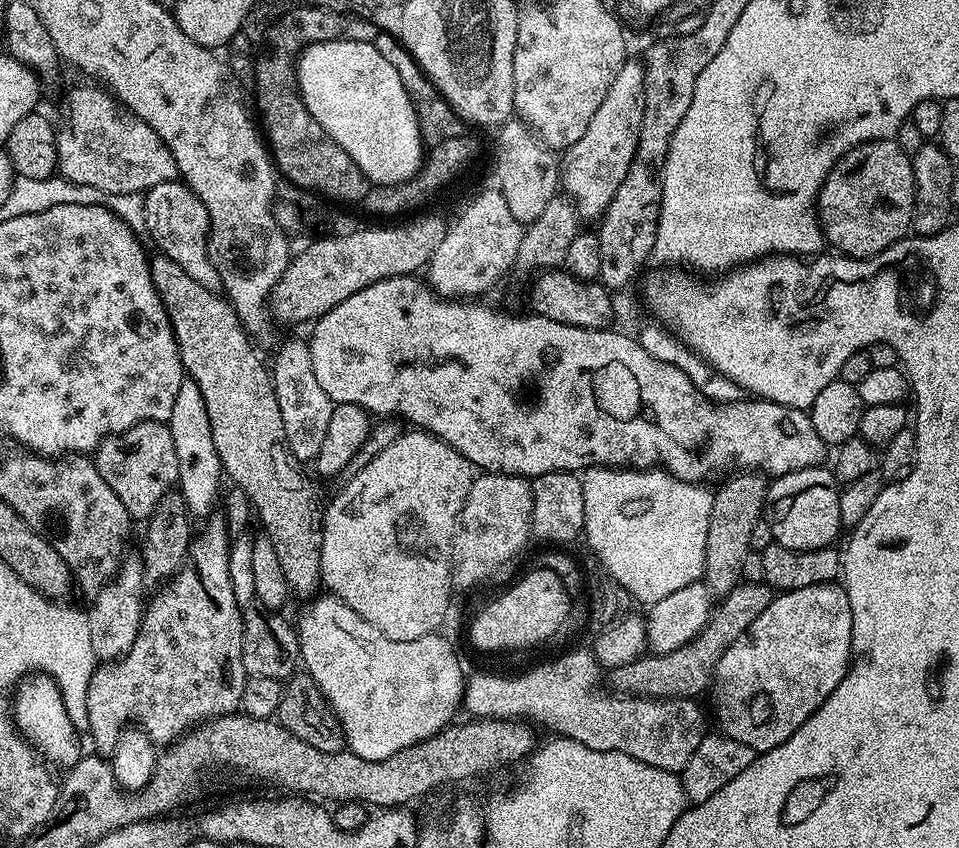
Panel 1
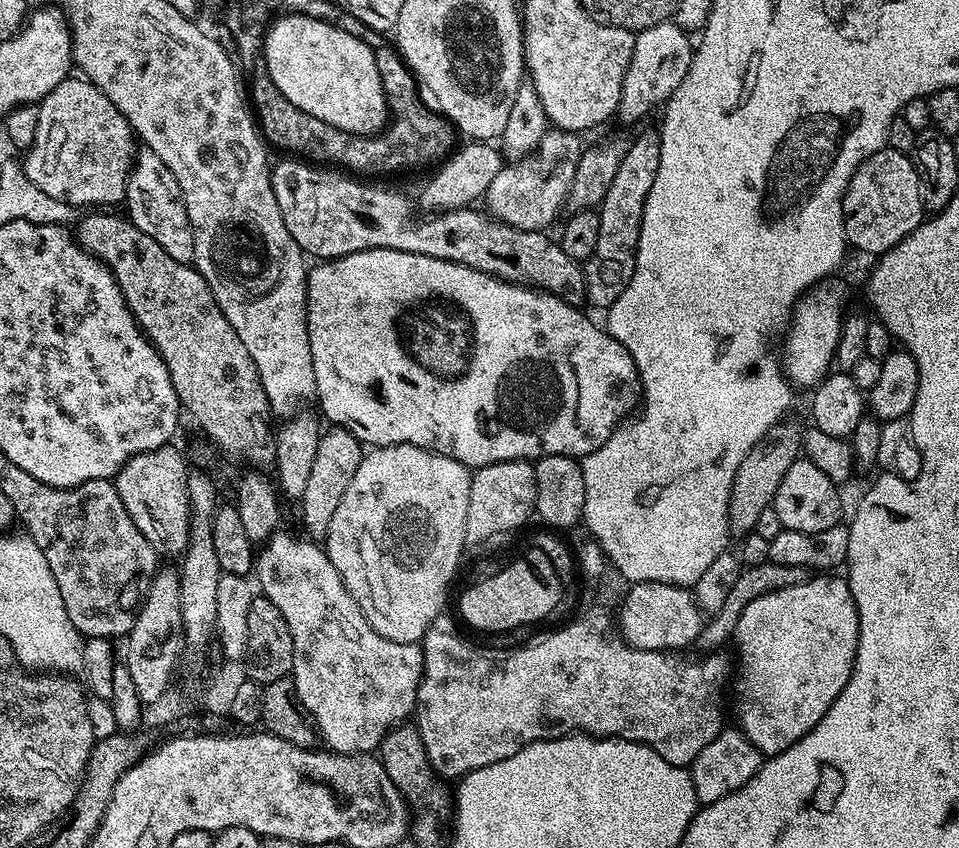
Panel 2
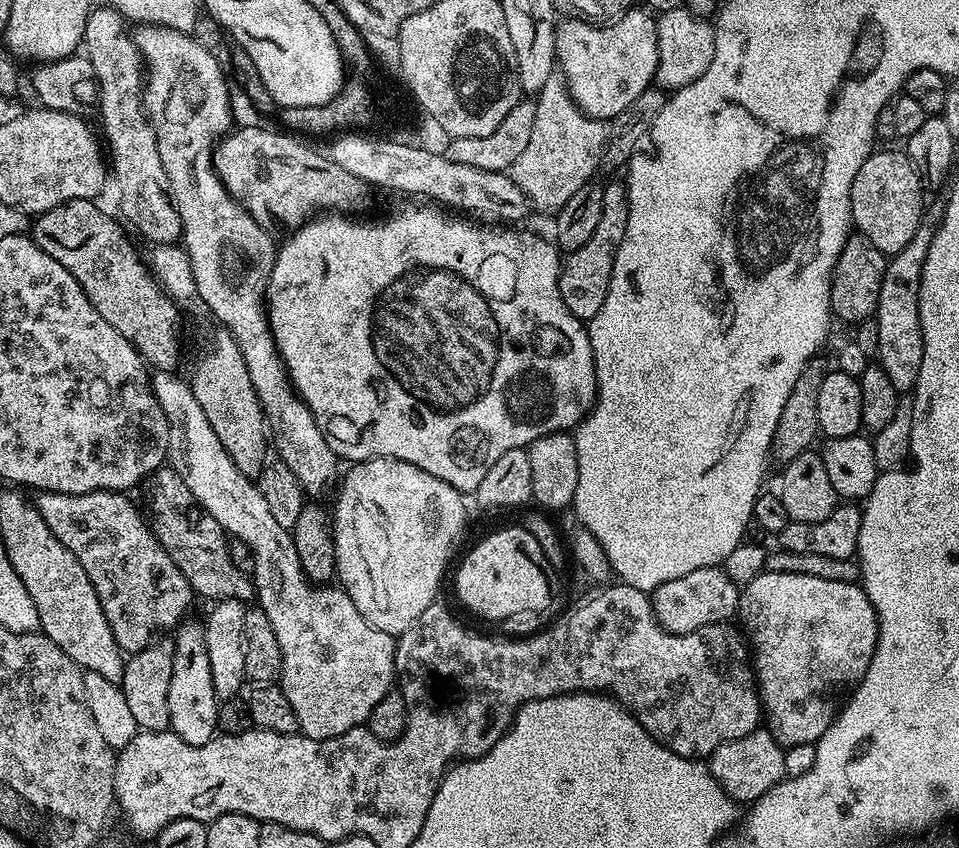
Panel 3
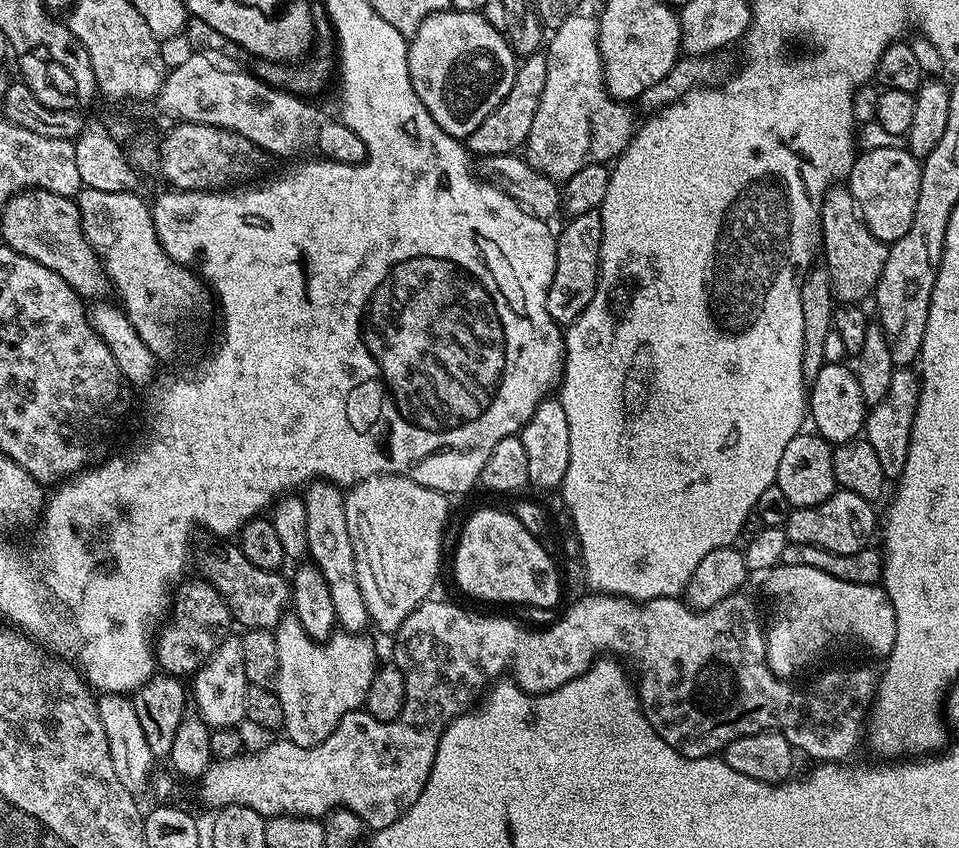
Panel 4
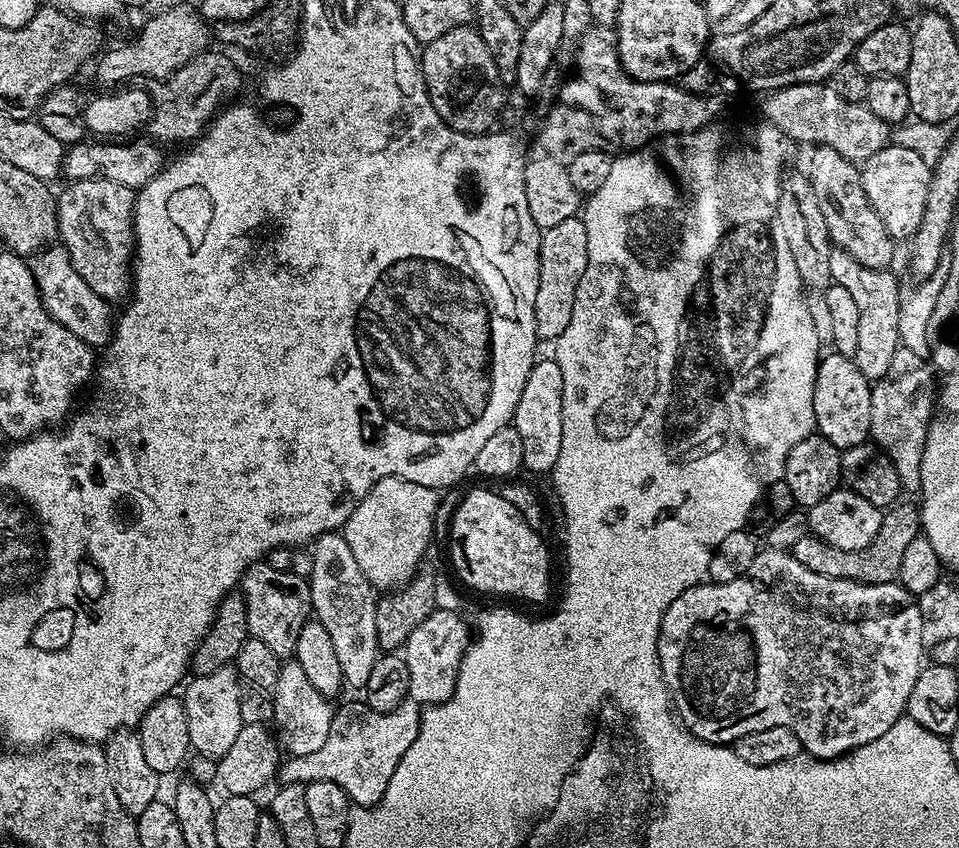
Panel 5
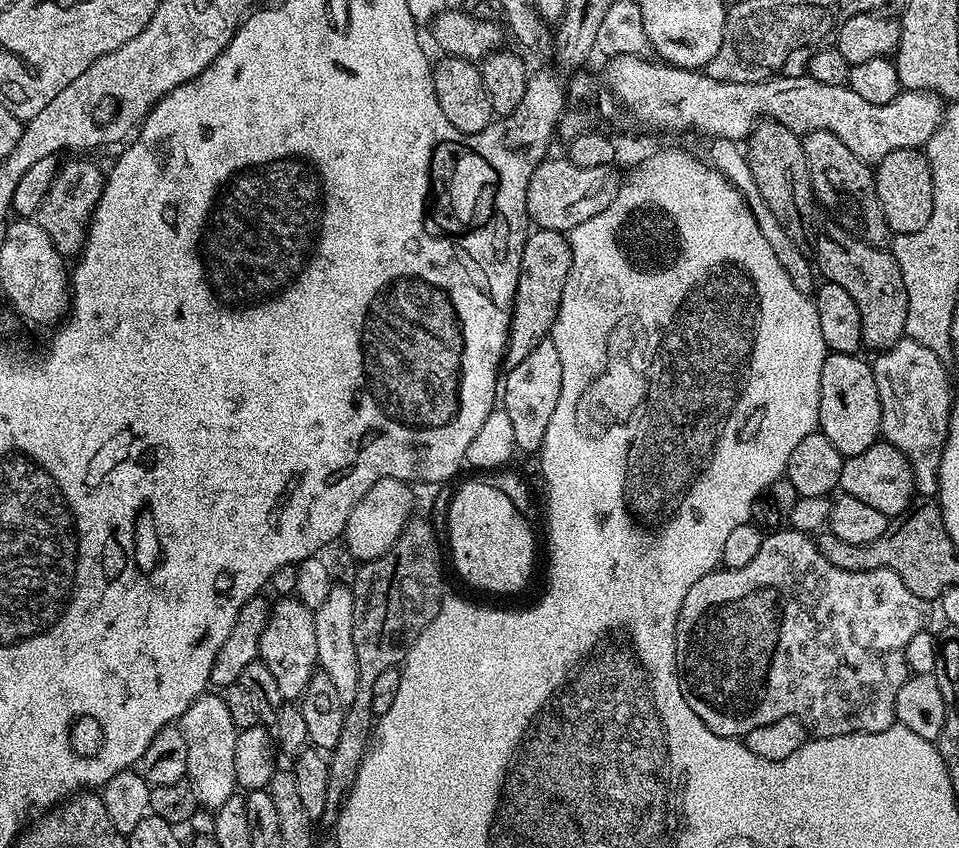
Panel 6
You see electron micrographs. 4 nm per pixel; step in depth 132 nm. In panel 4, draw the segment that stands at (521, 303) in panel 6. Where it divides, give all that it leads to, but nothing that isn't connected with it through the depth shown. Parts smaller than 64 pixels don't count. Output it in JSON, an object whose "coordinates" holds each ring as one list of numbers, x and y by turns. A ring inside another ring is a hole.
{"coordinates":[[599,211,587,212,571,217,564,229,556,232,556,261,554,262,554,278,550,290,546,294,546,310,550,310,550,318,561,326,573,324,590,306,596,293,598,278,600,277,600,246,602,244,602,218]]}

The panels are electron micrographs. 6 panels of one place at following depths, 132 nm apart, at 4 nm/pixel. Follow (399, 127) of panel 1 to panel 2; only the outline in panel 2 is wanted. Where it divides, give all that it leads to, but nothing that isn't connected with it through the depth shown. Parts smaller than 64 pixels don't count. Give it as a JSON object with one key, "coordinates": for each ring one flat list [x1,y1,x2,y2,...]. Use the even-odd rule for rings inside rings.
{"coordinates":[[291,14,281,17,281,20,273,19,267,25,262,45,264,64,268,67,265,68,266,75,274,82,274,86,278,86,278,90,282,90,282,94,290,98,294,106,298,106,298,110,306,110,306,114,314,114,314,118,322,118,322,122,338,130,362,136,380,132,389,123,389,115,374,49,327,20]]}

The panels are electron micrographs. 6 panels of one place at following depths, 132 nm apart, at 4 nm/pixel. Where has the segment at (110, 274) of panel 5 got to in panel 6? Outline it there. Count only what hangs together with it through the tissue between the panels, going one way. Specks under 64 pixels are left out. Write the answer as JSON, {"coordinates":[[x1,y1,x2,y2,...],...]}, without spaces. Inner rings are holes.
{"coordinates":[[68,158,59,165,56,177,50,182,50,190,46,190,46,198,42,198,40,209,35,214,35,221,50,234,54,246,65,258,76,258,81,255,84,240,88,236,88,226,96,203,104,189,105,173,88,158]]}

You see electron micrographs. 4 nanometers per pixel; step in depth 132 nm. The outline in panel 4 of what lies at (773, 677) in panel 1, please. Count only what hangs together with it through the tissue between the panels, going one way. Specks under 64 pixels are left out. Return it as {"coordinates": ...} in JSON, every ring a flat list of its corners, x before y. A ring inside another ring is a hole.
{"coordinates":[[780,564,772,569,768,580,768,592,776,603,776,617,772,625,766,628,768,646,768,665,775,676,796,678,803,668,808,668,831,644,839,640,852,640,860,648,869,648,874,655,887,658,892,653,894,642,898,638,898,618,894,610,894,602,886,594,880,584,855,584,842,582,842,578,834,578,822,570,814,570,814,566,786,566]]}

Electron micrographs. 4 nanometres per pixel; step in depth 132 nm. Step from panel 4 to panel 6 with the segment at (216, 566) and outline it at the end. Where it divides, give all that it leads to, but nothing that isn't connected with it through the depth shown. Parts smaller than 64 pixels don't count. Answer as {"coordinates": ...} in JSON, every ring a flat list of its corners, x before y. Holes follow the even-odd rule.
{"coordinates":[[292,594,281,595,276,601,271,605,266,630,262,630,258,659,274,677,281,701,296,702,303,696,313,673,318,670,316,663,318,642,314,639,314,612]]}

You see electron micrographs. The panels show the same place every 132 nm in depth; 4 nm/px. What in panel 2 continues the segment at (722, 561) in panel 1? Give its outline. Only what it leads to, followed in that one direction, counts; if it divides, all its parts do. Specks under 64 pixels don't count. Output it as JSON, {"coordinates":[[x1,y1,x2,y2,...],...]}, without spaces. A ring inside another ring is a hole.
{"coordinates":[[781,422,775,424,759,442,742,458,742,466,734,474,728,503,728,527,733,533,743,534,755,529,762,510,766,510,775,501,778,486,786,478,786,470,802,456,802,428,796,424]]}

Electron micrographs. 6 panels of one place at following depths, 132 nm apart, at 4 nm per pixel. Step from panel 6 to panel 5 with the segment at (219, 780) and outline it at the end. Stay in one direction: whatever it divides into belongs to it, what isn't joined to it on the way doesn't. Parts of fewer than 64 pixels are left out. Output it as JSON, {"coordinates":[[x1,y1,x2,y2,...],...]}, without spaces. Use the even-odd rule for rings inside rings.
{"coordinates":[[232,666,214,670,214,674,209,676,192,676,183,685,182,699,186,710,188,742,199,755,219,758,234,745,238,732,244,726,241,691,240,673]]}

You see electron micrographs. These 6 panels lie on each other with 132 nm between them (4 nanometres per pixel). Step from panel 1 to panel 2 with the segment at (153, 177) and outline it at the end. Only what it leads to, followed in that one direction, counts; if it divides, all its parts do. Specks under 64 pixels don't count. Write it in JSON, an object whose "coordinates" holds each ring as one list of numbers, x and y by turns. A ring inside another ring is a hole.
{"coordinates":[[69,76,39,101,38,126,29,148,25,151,22,167,24,173,40,190,52,198,65,201,77,208,100,208,123,203,128,175,136,159,138,140,132,127,126,122,110,98,102,94,86,78]]}

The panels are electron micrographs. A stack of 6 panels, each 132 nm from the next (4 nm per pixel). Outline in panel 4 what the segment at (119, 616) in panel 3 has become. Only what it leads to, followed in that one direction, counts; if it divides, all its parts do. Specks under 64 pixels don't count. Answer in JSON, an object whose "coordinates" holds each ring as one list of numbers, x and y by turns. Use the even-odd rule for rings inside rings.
{"coordinates":[[203,578,185,579,175,589,170,619,159,629,160,636,158,632,154,640,157,665,167,675,191,677,210,658,210,654,214,654,220,643,228,639,233,628,232,612,226,606,222,594]]}

